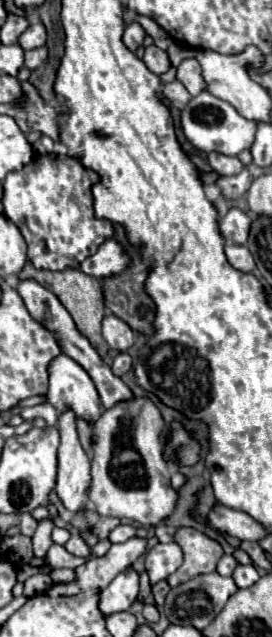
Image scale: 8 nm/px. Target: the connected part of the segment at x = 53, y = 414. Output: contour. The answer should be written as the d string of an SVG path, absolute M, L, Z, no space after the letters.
M46 401L46 403L40 403L40 405L34 405L34 407L28 407L22 411L22 417L26 421L30 419L36 419L36 417L42 417L48 425L56 425L56 419L58 419L58 411Z

